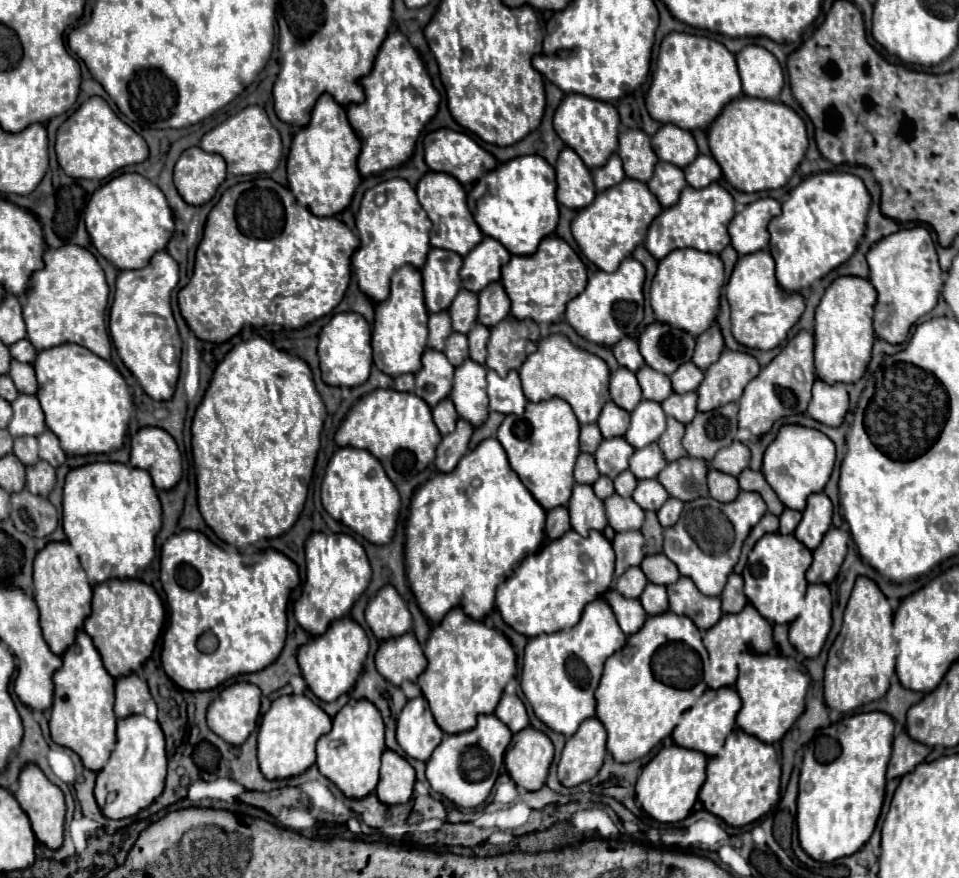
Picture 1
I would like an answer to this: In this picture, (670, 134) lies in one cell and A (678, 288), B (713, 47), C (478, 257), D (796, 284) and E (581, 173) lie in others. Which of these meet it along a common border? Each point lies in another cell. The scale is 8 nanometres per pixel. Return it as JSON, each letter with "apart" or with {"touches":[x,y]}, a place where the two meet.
{"A":"apart","B":{"touches":[677,125]},"C":"apart","D":"apart","E":"apart"}

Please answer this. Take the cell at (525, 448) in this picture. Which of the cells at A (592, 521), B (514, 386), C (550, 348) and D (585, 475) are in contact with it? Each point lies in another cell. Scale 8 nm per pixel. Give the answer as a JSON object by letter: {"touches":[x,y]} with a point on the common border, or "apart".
{"A":{"touches":[571,494]},"B":{"touches":[516,413]},"C":{"touches":[561,399]},"D":{"touches":[574,467]}}

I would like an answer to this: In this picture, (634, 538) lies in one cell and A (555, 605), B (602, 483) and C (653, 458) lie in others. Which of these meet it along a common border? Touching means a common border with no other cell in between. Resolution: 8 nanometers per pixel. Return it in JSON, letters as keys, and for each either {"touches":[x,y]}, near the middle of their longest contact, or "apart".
{"A":{"touches":[614,559]},"B":"apart","C":"apart"}

